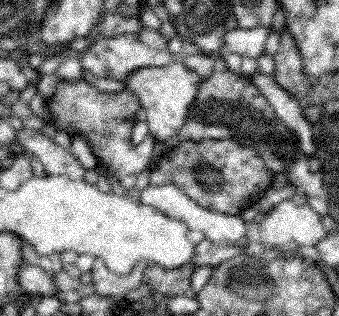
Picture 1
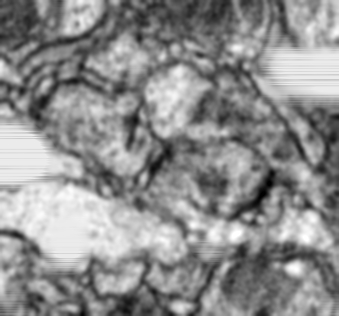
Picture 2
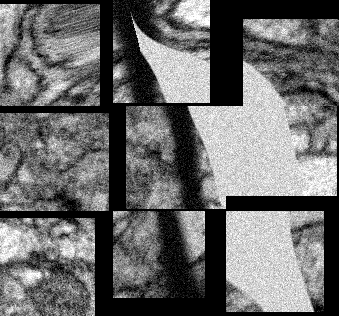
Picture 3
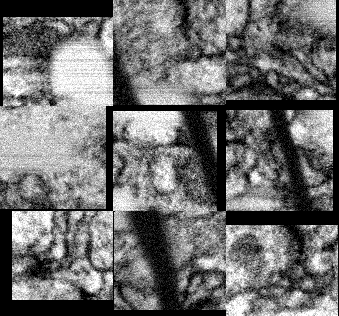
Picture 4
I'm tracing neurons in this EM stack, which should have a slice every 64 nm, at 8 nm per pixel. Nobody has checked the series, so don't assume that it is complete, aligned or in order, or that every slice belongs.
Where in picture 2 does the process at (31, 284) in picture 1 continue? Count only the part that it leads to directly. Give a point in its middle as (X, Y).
(40, 288)

